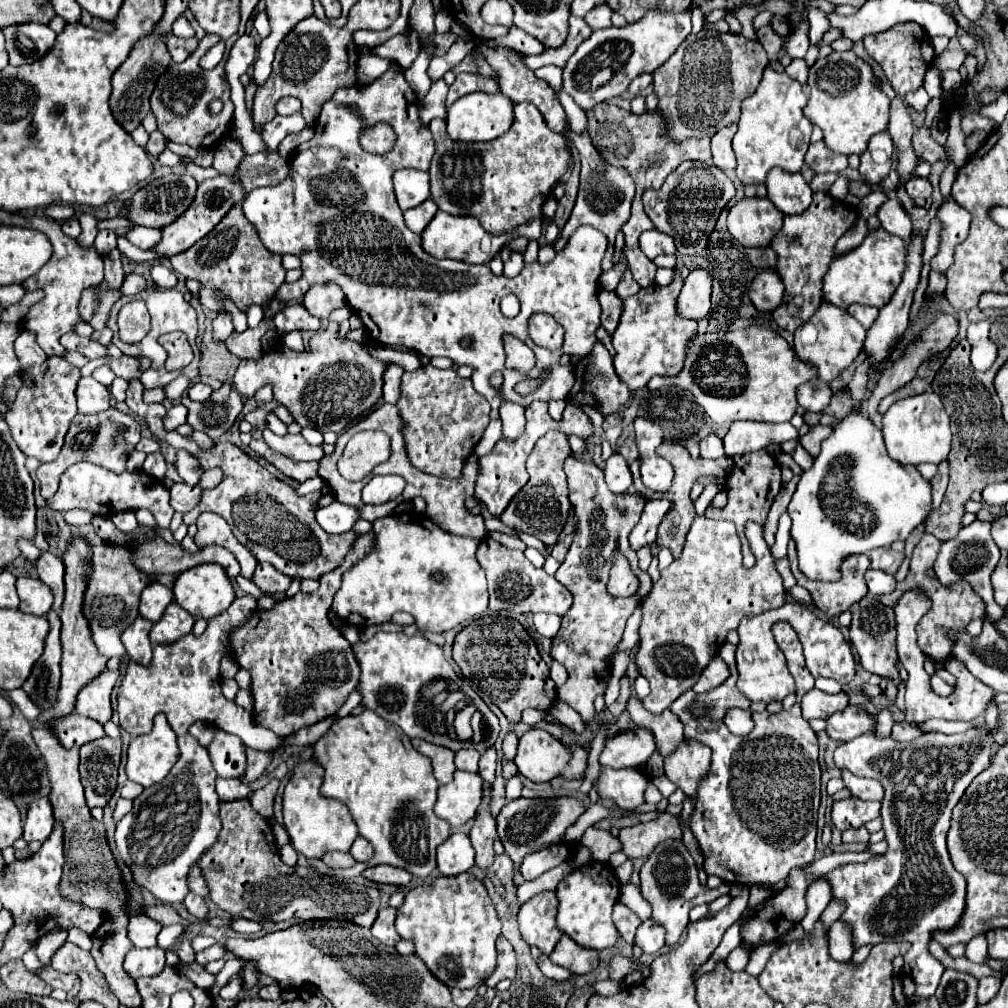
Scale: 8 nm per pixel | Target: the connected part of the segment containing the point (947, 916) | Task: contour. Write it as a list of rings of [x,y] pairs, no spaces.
[[[971,729],[957,735],[945,733],[927,733],[909,743],[897,743],[889,739],[877,739],[873,733],[861,735],[857,739],[839,743],[835,749],[835,767],[847,769],[857,777],[873,777],[885,785],[885,811],[881,811],[885,839],[889,849],[883,857],[871,859],[863,865],[841,865],[829,871],[825,877],[831,883],[833,897],[843,899],[847,909],[841,915],[845,923],[853,927],[853,945],[855,949],[871,943],[883,941],[909,941],[911,949],[905,953],[905,967],[901,973],[903,991],[909,1003],[915,1003],[921,997],[931,997],[939,985],[941,973],[945,967],[929,953],[929,941],[937,931],[951,931],[959,925],[965,913],[965,877],[953,867],[947,851],[947,831],[951,823],[951,811],[959,803],[961,795],[969,787],[969,783],[989,765],[993,747],[993,735],[987,729]]]

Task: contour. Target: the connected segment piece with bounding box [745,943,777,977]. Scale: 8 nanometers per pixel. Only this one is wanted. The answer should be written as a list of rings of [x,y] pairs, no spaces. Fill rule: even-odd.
[[[765,943],[765,945],[759,945],[757,949],[753,949],[751,959],[749,959],[745,971],[751,973],[753,977],[757,977],[757,975],[765,969],[765,963],[767,963],[767,959],[771,957],[771,953],[773,953],[775,947],[777,947],[777,943]]]

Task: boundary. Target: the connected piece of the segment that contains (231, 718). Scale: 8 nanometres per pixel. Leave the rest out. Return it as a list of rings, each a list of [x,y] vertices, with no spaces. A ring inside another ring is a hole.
[[[251,595],[237,597],[229,605],[229,609],[209,619],[203,635],[195,637],[193,632],[190,632],[173,645],[153,645],[153,659],[147,667],[129,661],[127,673],[117,693],[117,713],[121,727],[133,737],[145,735],[153,727],[153,717],[157,713],[165,713],[169,725],[177,735],[183,735],[195,721],[205,721],[227,733],[241,737],[241,741],[253,749],[259,751],[279,749],[283,745],[281,737],[257,725],[251,713],[237,707],[233,701],[225,699],[221,693],[219,661],[229,651],[227,647],[229,629],[233,629],[237,621],[245,621],[245,617],[253,613],[253,609],[257,609],[257,599],[253,599]]]

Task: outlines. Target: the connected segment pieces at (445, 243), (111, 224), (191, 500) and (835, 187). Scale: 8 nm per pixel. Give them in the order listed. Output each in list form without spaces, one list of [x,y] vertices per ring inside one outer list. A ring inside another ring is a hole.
[[[437,211],[435,217],[431,219],[431,223],[425,227],[425,231],[421,233],[421,245],[423,245],[423,251],[429,253],[431,257],[449,257],[449,259],[461,259],[461,261],[467,261],[467,263],[487,263],[491,261],[491,257],[513,237],[517,235],[525,235],[527,239],[539,239],[541,235],[541,229],[543,229],[543,221],[539,219],[533,219],[529,223],[523,223],[519,227],[515,227],[513,231],[507,231],[507,233],[501,233],[501,235],[489,235],[477,219],[473,217],[455,217],[455,215],[447,215],[445,211]]]
[[[115,217],[115,219],[103,219],[103,221],[97,221],[97,229],[99,229],[99,231],[113,229],[113,231],[117,233],[117,231],[127,229],[127,227],[133,227],[133,223],[129,223],[125,217]]]
[[[173,483],[171,489],[171,507],[179,513],[187,513],[189,509],[193,509],[193,505],[197,505],[199,497],[201,497],[201,489],[199,487],[191,487],[181,483]]]
[[[838,177],[837,180],[833,183],[828,193],[834,199],[839,199],[839,201],[843,201],[844,198],[849,193],[848,188],[848,179],[845,177]]]

